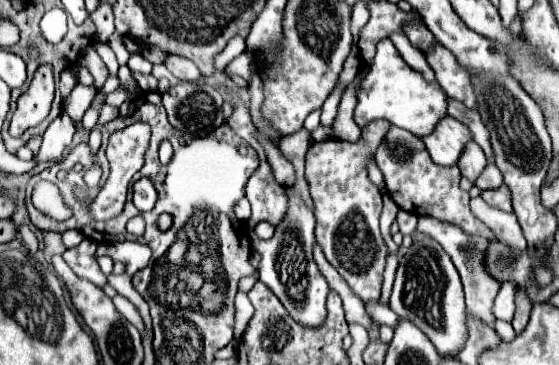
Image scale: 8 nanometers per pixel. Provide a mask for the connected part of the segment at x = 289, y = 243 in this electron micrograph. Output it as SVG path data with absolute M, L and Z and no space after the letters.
M285 186L285 194L289 198L287 214L283 216L283 222L275 226L273 238L261 242L259 246L259 280L271 288L271 292L281 300L281 304L289 310L295 322L303 326L321 326L327 316L325 300L329 294L329 286L325 276L319 272L317 264L313 262L315 216L311 208L305 206L305 202L293 186Z

